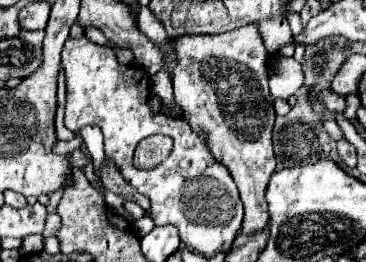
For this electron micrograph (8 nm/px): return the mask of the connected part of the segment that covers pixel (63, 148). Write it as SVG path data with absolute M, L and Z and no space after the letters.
M76 136L74 140L70 140L70 142L62 142L62 140L58 140L56 144L54 144L54 154L68 154L68 152L72 152L74 148L80 148L80 144L82 144L82 138L80 136Z

